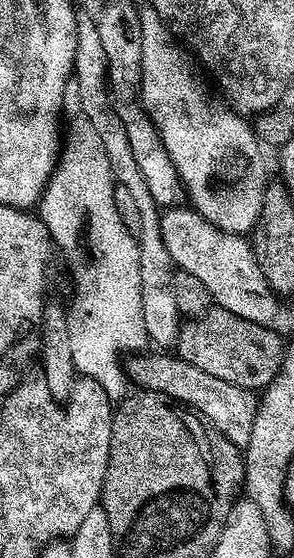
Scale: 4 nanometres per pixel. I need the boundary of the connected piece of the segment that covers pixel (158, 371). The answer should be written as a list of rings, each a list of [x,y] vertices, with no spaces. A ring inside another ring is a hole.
[[[154,351],[151,357],[134,355],[125,362],[124,368],[129,380],[134,381],[139,390],[148,393],[159,393],[197,416],[205,419],[220,435],[224,435],[227,443],[234,447],[245,447],[248,439],[252,439],[252,427],[258,414],[259,398],[251,390],[236,387],[232,383],[224,383],[224,379],[216,379],[216,375],[208,375],[200,371],[200,367],[192,367],[177,355],[166,351]]]

